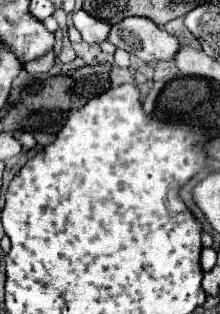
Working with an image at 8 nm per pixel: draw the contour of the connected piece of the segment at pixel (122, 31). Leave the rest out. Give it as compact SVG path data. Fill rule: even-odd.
M147 17L123 19L111 27L107 41L117 49L125 49L127 53L137 55L145 63L173 59L179 51L177 39Z

